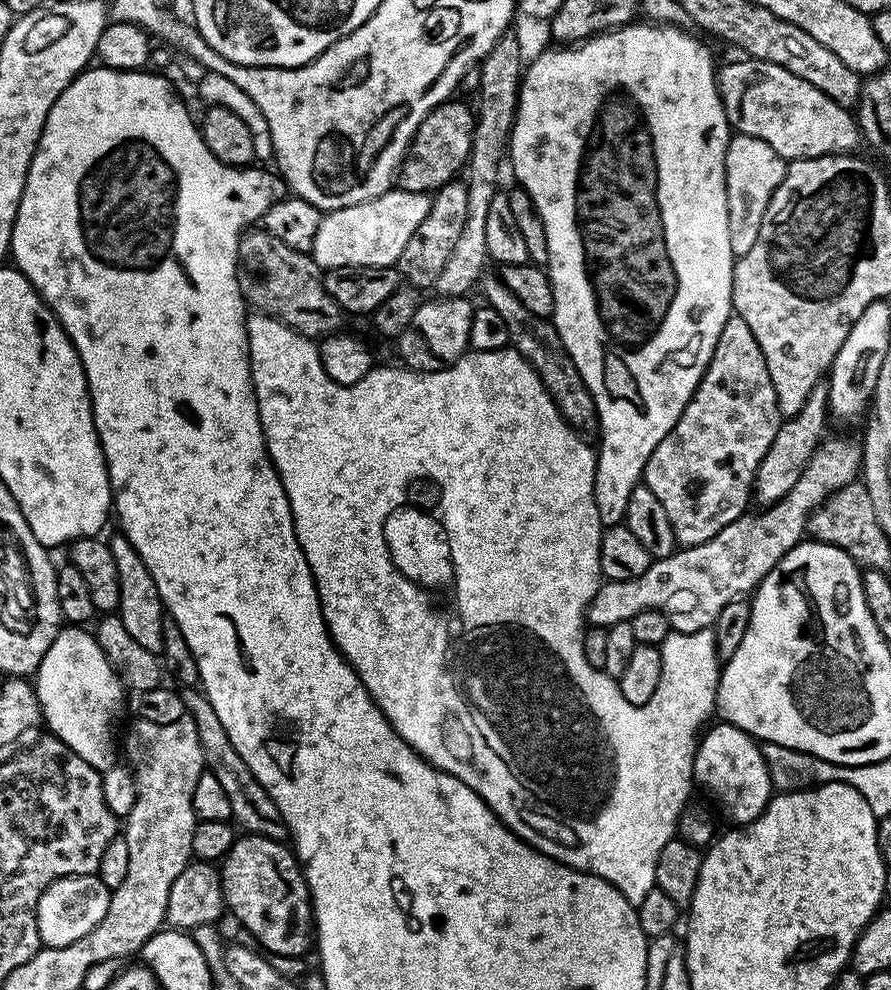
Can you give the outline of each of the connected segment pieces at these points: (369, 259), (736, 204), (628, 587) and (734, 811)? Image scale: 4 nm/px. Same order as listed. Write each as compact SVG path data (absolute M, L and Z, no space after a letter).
M393 187L393 192L384 192L373 200L361 198L345 208L333 208L320 217L318 234L314 234L311 257L321 270L342 268L393 267L399 261L406 242L422 226L422 218L432 205L432 196L423 192L407 192L405 188Z
M739 134L733 135L728 142L724 177L726 178L726 198L728 199L728 225L730 226L730 250L733 257L739 258L754 250L754 242L758 242L758 230L762 222L762 214L766 214L766 206L774 194L774 190L782 182L786 171L786 162L766 142L758 138L750 138Z
M831 436L821 440L806 470L802 470L802 478L794 482L794 490L790 490L790 494L786 494L778 502L756 510L760 512L753 511L751 514L740 516L734 522L730 522L730 526L718 530L718 534L714 534L714 538L706 542L681 547L661 560L653 559L650 570L646 570L646 574L641 574L639 578L604 580L588 604L587 623L593 628L607 630L618 622L631 621L634 614L642 614L642 610L658 610L666 614L673 632L697 632L703 628L712 628L718 614L722 614L722 606L726 606L726 602L734 602L755 593L756 587L764 581L766 574L770 574L770 570L774 570L774 566L782 562L782 558L795 544L805 539L810 528L812 513L829 496L833 496L860 476L862 462L860 440L856 438L851 440L848 436Z
M716 722L716 725L695 745L696 757L692 763L692 779L697 785L708 788L708 792L724 807L724 812L733 820L733 825L743 826L756 820L774 795L766 762L760 753L760 744L738 726Z

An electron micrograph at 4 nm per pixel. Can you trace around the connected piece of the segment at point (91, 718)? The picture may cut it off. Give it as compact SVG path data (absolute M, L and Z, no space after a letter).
M61 627L38 666L34 687L43 723L48 723L47 731L51 735L70 746L82 762L90 762L101 774L118 764L118 748L112 745L112 727L124 704L126 689L87 627Z

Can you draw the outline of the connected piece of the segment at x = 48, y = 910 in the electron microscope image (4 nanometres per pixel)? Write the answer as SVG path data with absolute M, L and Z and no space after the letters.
M96 874L63 876L61 880L55 880L42 894L36 907L41 945L46 948L70 946L70 942L78 942L78 938L90 934L90 930L106 918L106 906L110 906L111 897L111 891Z

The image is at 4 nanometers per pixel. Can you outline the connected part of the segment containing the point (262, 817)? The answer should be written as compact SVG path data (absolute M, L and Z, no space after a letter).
M192 686L185 687L182 695L185 713L191 716L194 726L198 726L198 742L202 746L205 769L210 774L214 774L214 778L218 778L218 783L226 793L232 811L232 820L245 833L265 836L281 842L287 841L289 839L288 827L278 806L270 798L268 791L256 781L250 766L246 766L246 762L242 762L242 754L238 754L238 750L234 750L234 742L230 742L230 734L226 734L226 726L222 726L218 714L214 714L214 706L210 706L207 696L203 691Z

